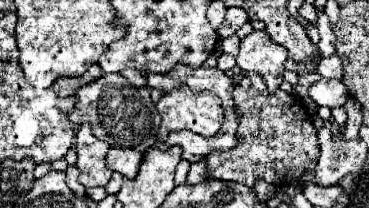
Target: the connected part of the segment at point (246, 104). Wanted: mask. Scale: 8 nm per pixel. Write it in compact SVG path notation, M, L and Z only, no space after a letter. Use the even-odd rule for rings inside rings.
M249 72L235 82L231 96L235 100L235 114L239 122L237 146L225 152L215 150L207 156L209 176L217 180L241 182L245 186L253 186L255 180L301 186L315 182L313 170L319 158L319 142L305 104L283 90L267 94L261 76L255 72Z

